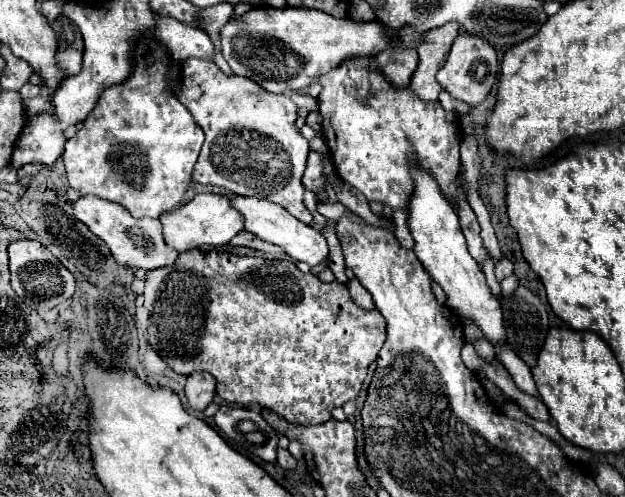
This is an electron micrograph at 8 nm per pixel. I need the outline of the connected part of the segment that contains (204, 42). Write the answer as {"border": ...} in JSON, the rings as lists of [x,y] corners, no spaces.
{"border":[[[160,18],[154,34],[170,50],[170,56],[174,60],[188,60],[196,56],[214,62],[216,48],[204,30],[196,30],[194,26],[184,26],[174,18]]]}

